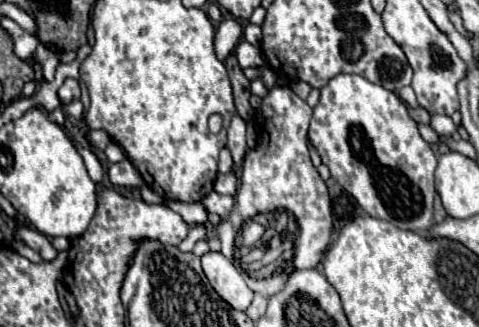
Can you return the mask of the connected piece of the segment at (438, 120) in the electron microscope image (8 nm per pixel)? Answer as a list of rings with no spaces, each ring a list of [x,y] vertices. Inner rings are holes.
[[[434,114],[431,116],[430,126],[439,134],[452,136],[457,128],[451,117],[445,115]]]

